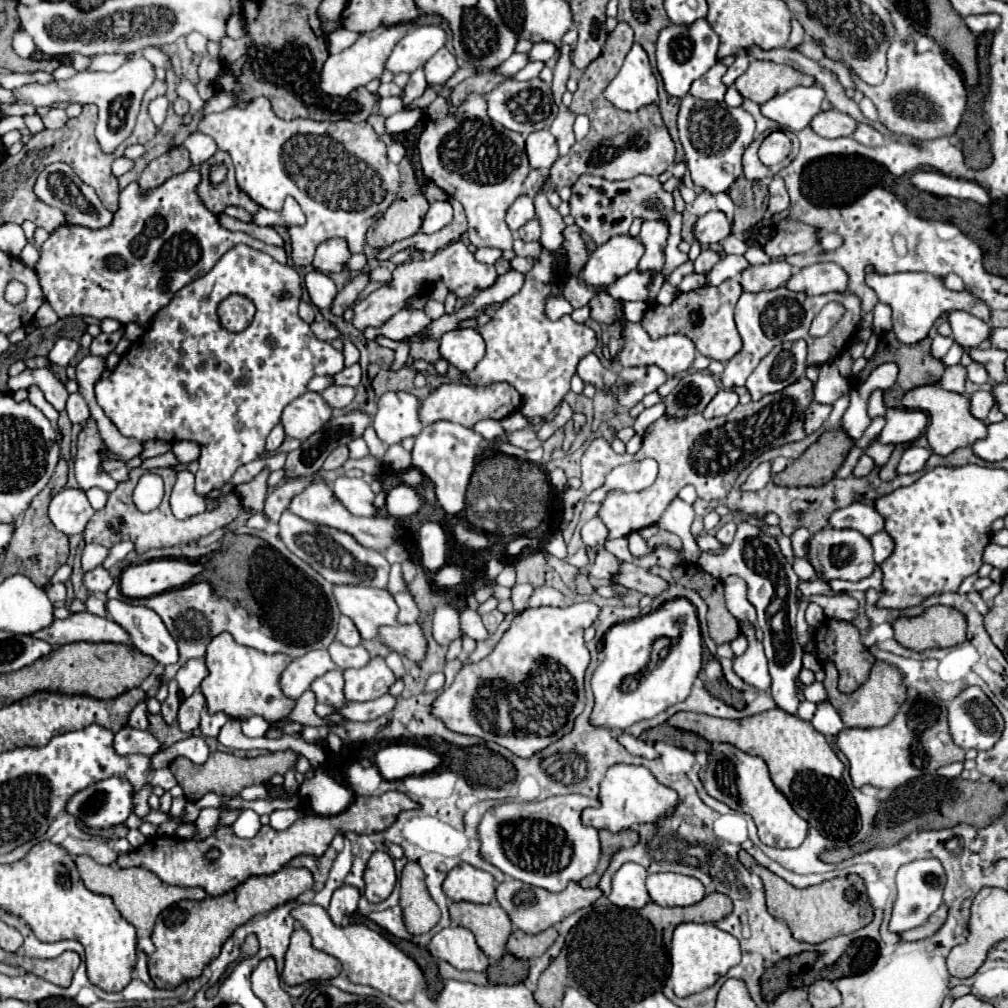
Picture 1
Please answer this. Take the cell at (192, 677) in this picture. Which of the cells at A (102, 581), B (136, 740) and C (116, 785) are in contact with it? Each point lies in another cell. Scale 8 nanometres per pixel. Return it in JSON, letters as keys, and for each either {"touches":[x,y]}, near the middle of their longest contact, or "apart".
{"A":"apart","B":"apart","C":"apart"}

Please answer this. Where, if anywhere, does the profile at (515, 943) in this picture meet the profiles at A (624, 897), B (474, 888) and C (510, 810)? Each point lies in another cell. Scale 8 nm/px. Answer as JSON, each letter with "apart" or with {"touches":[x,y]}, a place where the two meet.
{"A":"apart","B":"apart","C":"apart"}

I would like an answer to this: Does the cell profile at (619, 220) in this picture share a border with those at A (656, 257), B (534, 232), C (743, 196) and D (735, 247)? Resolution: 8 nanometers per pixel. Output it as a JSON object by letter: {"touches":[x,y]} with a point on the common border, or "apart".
{"A":{"touches":[655,218]},"B":"apart","C":"apart","D":"apart"}

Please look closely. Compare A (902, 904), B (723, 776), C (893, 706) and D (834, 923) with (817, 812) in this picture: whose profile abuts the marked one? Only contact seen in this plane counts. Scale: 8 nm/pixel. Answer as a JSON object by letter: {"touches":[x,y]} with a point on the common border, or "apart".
{"A":"apart","B":{"touches":[769,777]},"C":"apart","D":"apart"}

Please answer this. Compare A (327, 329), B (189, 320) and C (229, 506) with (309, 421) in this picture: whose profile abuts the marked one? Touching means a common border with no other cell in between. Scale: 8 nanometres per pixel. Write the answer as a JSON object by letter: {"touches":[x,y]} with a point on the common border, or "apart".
{"A":"apart","B":{"touches":[288,403]},"C":"apart"}

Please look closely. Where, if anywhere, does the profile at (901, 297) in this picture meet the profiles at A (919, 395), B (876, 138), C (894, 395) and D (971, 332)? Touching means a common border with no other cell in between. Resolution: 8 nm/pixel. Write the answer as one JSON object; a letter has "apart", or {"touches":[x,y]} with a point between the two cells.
{"A":"apart","B":"apart","C":{"touches":[906,343]},"D":{"touches":[972,314]}}

